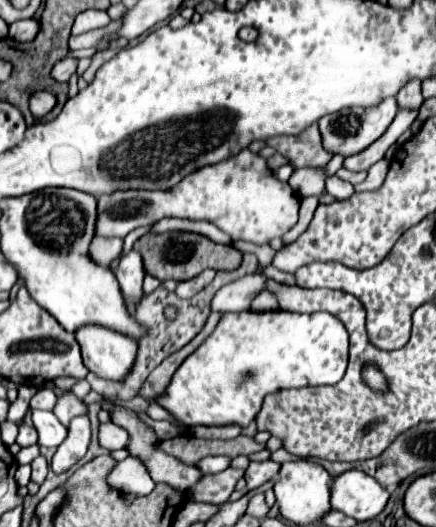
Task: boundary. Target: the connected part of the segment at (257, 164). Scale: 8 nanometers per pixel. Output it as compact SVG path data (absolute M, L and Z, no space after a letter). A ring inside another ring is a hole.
M242 150L238 156L220 164L204 166L188 174L176 188L170 190L126 190L98 198L96 236L124 238L138 226L152 226L162 218L206 220L226 232L232 242L244 240L258 246L268 246L272 238L282 238L298 222L300 198L288 188L288 182L274 178L266 158Z

